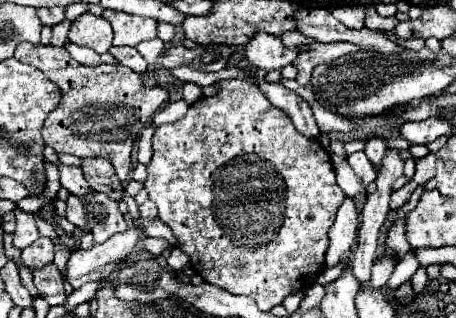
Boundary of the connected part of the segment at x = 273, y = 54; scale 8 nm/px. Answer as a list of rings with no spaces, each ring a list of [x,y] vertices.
[[[262,30],[256,32],[246,44],[246,60],[266,72],[290,66],[296,56],[298,52],[294,48],[286,48],[278,36],[266,34]]]

